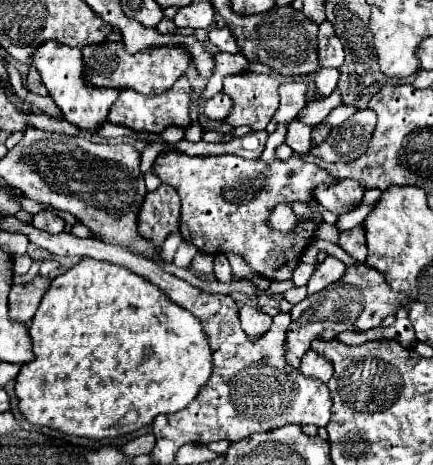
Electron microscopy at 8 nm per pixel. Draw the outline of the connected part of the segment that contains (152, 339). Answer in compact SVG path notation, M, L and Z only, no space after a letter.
M85 258L79 264L75 264L71 270L67 270L65 274L53 278L49 292L43 296L39 310L35 312L29 324L29 336L33 342L35 360L23 364L15 378L15 396L19 400L19 410L29 424L53 428L69 436L83 436L83 438L95 438L95 440L117 438L151 424L157 414L169 414L169 412L187 408L187 404L197 396L199 388L209 380L211 368L213 368L209 344L205 340L205 334L201 332L201 326L197 324L197 318L191 312L173 304L163 292L159 292L157 286L149 284L145 278L129 272L127 268L107 264L107 262L95 262L93 258Z

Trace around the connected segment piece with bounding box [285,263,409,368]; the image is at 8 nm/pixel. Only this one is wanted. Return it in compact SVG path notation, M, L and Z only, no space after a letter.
M364 263L348 266L339 282L329 284L321 292L307 294L307 298L293 306L291 324L285 338L285 360L291 368L299 368L301 356L311 348L313 340L333 340L347 330L369 330L383 322L385 316L395 314L399 306L409 300L401 292L393 292L381 272Z

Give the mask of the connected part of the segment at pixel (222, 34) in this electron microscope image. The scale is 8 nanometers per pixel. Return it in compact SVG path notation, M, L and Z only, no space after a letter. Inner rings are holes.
M213 28L209 32L209 40L221 52L229 52L229 54L237 54L239 52L239 48L237 48L239 44L237 44L237 40L235 40L235 36L233 36L233 32L229 28Z

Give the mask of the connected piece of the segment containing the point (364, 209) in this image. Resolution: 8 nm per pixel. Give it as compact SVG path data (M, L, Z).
M365 204L365 206L359 206L357 210L351 210L351 212L343 214L343 216L339 216L337 228L339 228L339 230L349 230L349 228L361 224L361 222L365 220L365 216L369 214L371 208L375 208L375 204Z

